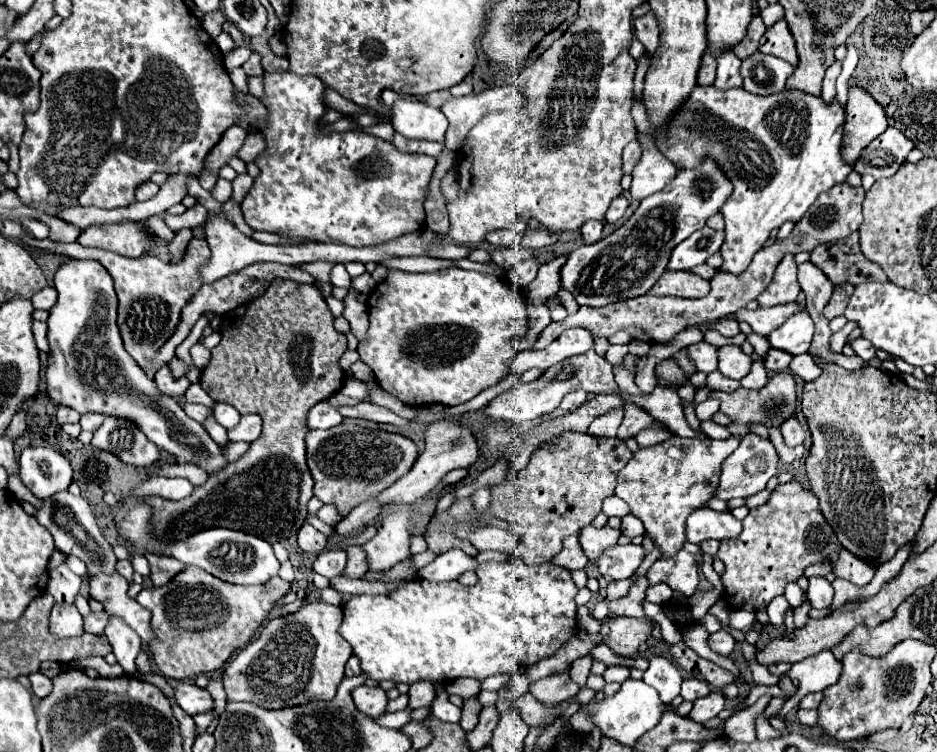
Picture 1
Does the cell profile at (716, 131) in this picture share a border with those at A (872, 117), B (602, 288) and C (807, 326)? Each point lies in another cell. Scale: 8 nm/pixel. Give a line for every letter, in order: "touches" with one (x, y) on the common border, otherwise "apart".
A: touches (843, 137)
B: touches (720, 173)
C: apart

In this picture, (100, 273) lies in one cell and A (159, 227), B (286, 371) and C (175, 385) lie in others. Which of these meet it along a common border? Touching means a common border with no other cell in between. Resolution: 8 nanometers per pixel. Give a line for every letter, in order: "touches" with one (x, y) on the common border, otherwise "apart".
A: apart
B: touches (220, 470)
C: touches (164, 393)

